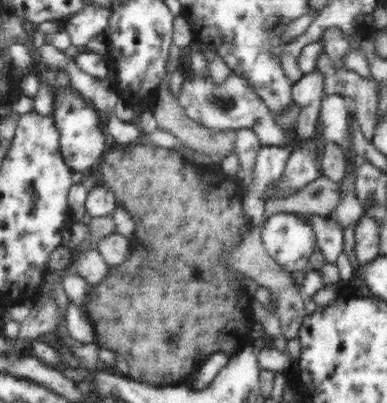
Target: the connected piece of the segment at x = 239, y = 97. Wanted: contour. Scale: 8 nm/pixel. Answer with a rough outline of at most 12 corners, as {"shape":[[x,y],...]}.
{"shape":[[185,77],[178,95],[185,116],[209,129],[251,129],[262,145],[289,147],[246,78],[217,86]]}

